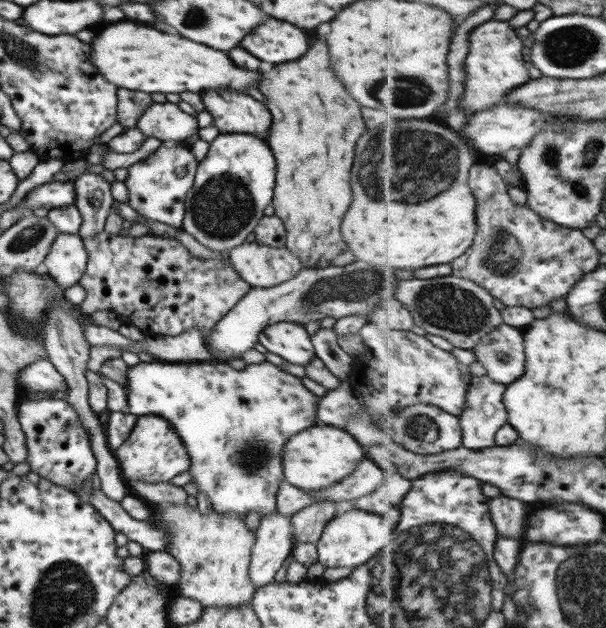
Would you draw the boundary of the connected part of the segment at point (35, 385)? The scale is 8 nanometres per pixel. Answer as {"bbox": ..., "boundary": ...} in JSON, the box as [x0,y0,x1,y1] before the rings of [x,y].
{"bbox":[18,358,67,392],"boundary":[[[48,358],[40,359],[19,372],[18,387],[25,391],[60,392],[67,390],[65,379]]]}

